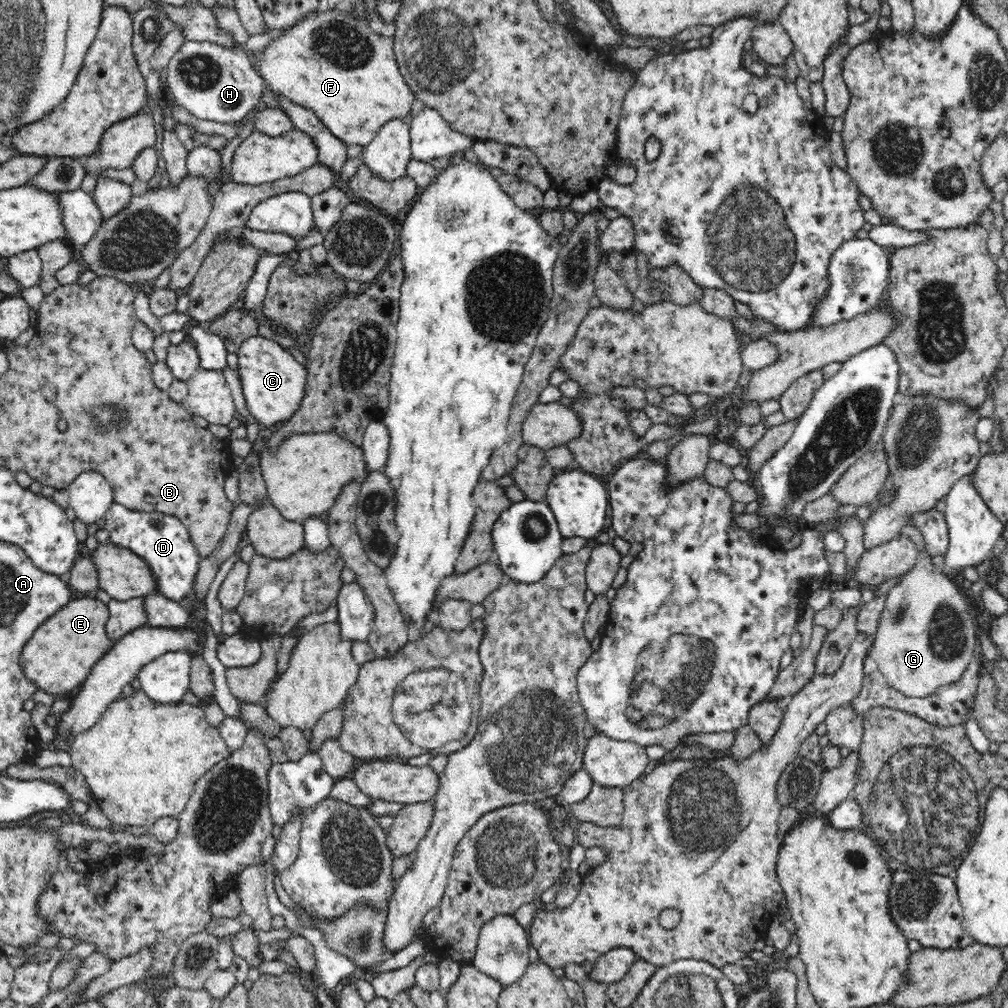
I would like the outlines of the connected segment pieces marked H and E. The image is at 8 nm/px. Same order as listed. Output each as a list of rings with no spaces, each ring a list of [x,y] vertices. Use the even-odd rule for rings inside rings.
[[[277,29],[265,34],[251,35],[245,43],[234,47],[216,45],[207,41],[185,41],[164,69],[167,95],[186,109],[191,116],[200,120],[226,122],[228,124],[242,122],[245,116],[260,106],[260,98],[262,98],[262,92],[264,92],[264,79],[252,67],[248,53],[262,52],[264,47],[274,38],[280,37],[282,32],[282,29]]]
[[[80,598],[62,606],[22,646],[20,667],[26,679],[50,695],[62,695],[81,686],[90,669],[114,643],[108,642],[106,620],[108,607],[98,599]]]

